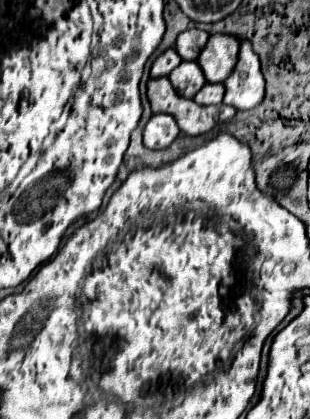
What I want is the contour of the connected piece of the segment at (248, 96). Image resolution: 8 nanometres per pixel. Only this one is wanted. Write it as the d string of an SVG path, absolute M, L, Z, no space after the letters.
M240 38L238 62L232 74L224 80L224 104L234 106L236 110L250 110L258 106L264 98L264 76L260 72L258 54L252 50L250 40Z

